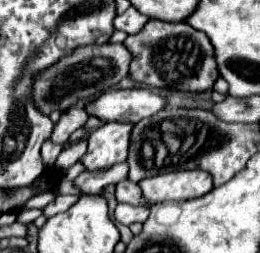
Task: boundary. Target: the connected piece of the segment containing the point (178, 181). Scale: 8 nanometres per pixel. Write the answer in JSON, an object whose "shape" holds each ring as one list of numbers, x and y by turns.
{"shape":[[193,169,193,171,175,171,157,175,151,179,139,181,139,187,151,203,163,201,181,201,181,199,195,199,209,193,213,185,213,177,207,171]]}

